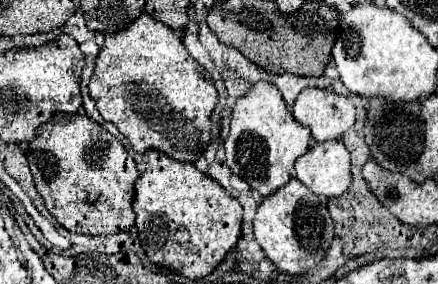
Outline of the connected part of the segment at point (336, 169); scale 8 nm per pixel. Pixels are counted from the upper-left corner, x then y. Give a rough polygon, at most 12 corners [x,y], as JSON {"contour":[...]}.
{"contour":[[342,140],[312,142],[296,160],[296,178],[318,196],[350,186]]}

